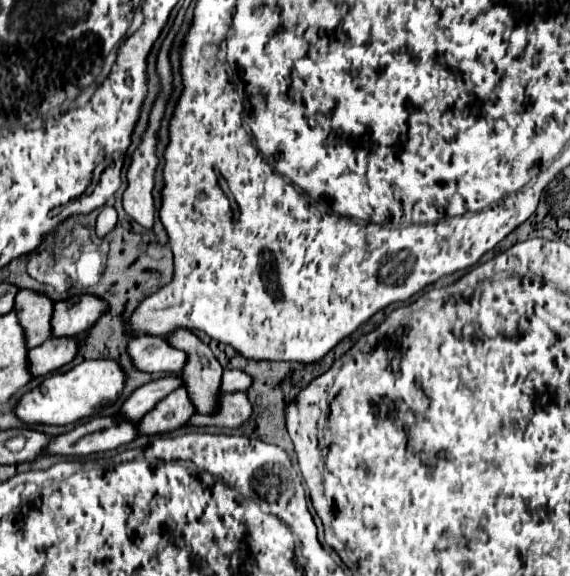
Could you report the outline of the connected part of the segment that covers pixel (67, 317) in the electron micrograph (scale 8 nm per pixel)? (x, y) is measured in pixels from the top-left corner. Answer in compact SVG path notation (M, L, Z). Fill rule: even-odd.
M83 293L77 303L57 301L53 311L53 335L55 337L73 337L89 331L97 319L107 313L109 303L97 295Z

